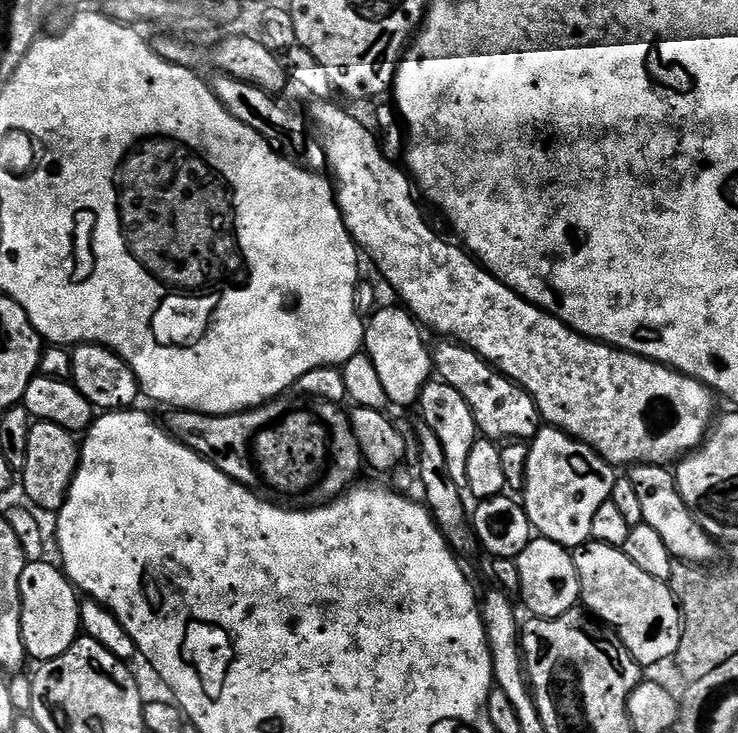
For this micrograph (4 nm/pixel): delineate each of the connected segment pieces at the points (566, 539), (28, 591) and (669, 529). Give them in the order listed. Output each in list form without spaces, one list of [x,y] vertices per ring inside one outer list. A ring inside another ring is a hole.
[[[544,426],[530,442],[522,503],[533,529],[543,539],[575,550],[592,540],[590,526],[594,523],[594,514],[598,506],[611,500],[617,479],[617,469],[590,446],[558,428]]]
[[[43,560],[25,563],[20,583],[20,621],[25,653],[31,659],[33,656],[36,662],[53,660],[66,654],[82,632],[81,603],[78,589],[61,569],[47,565]]]
[[[638,464],[627,473],[626,479],[634,486],[638,493],[638,503],[642,506],[642,518],[666,542],[666,550],[680,562],[685,564],[699,564],[712,566],[720,556],[721,545],[698,526],[694,514],[682,502],[676,489],[676,478],[673,469],[658,464]]]

